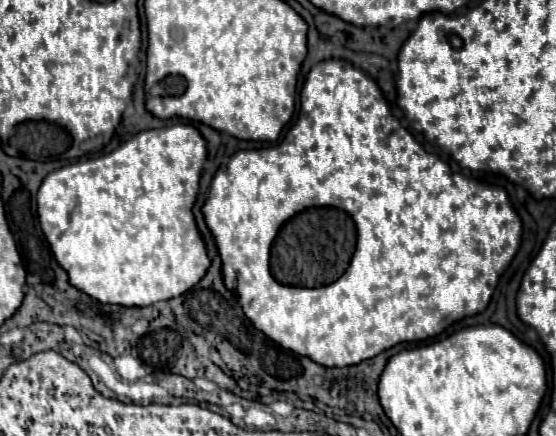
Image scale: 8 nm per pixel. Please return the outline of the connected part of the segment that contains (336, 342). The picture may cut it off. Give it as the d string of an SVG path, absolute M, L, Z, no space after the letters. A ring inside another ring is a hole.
M332 59L314 65L308 73L300 93L300 115L280 145L268 147L266 151L240 151L224 169L214 175L210 195L202 205L202 215L222 259L224 285L228 285L236 293L248 321L280 347L310 357L324 367L358 365L398 343L436 337L466 315L484 311L498 283L498 275L508 267L520 247L522 233L522 221L512 209L504 189L488 187L478 181L466 179L460 173L452 173L444 161L440 161L436 155L426 153L416 143L416 139L392 117L378 85L364 71L352 67L348 61ZM424 293L426 299L420 301L420 295Z

